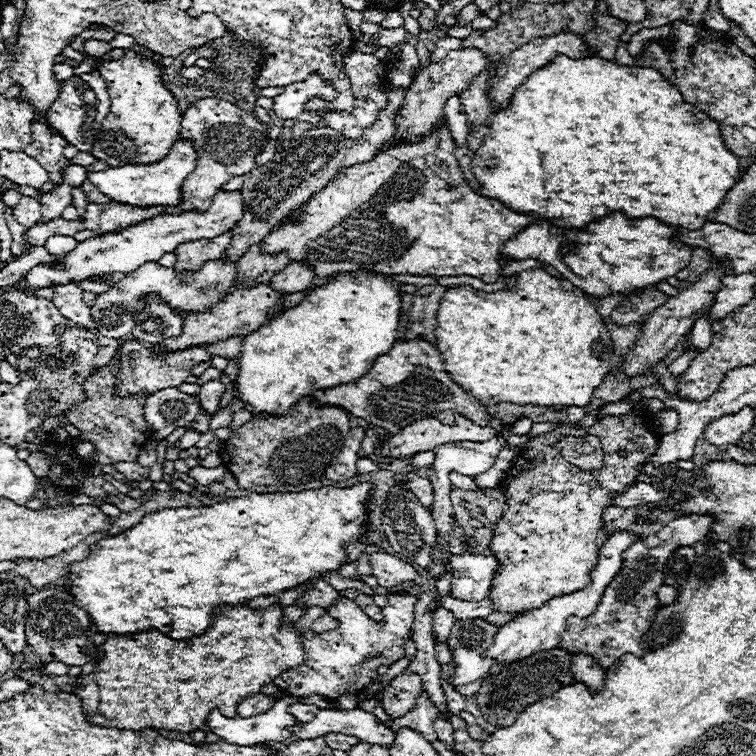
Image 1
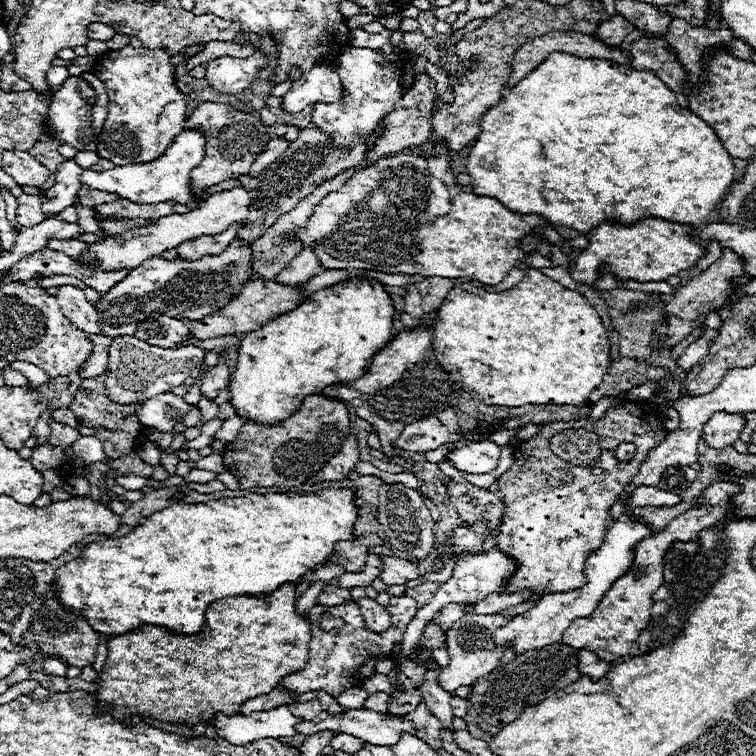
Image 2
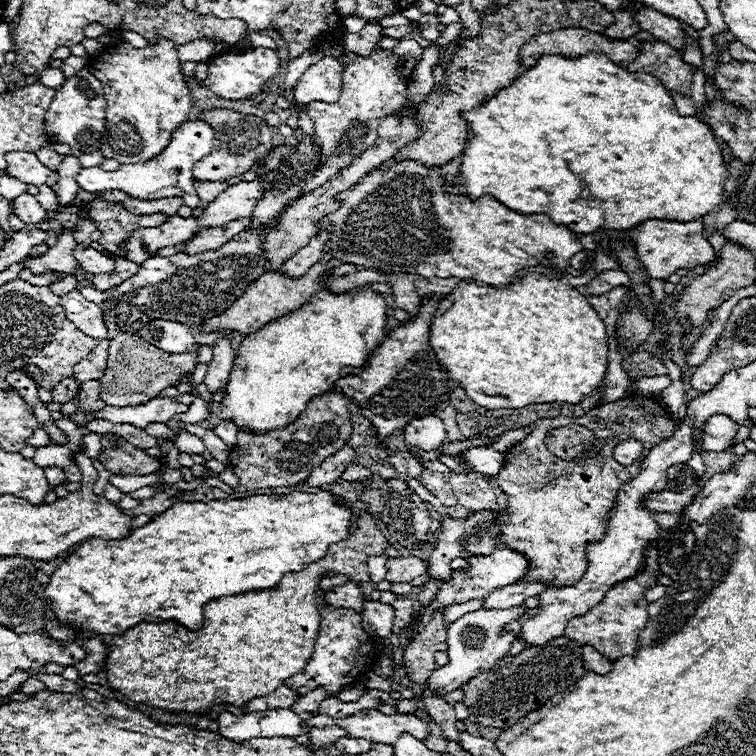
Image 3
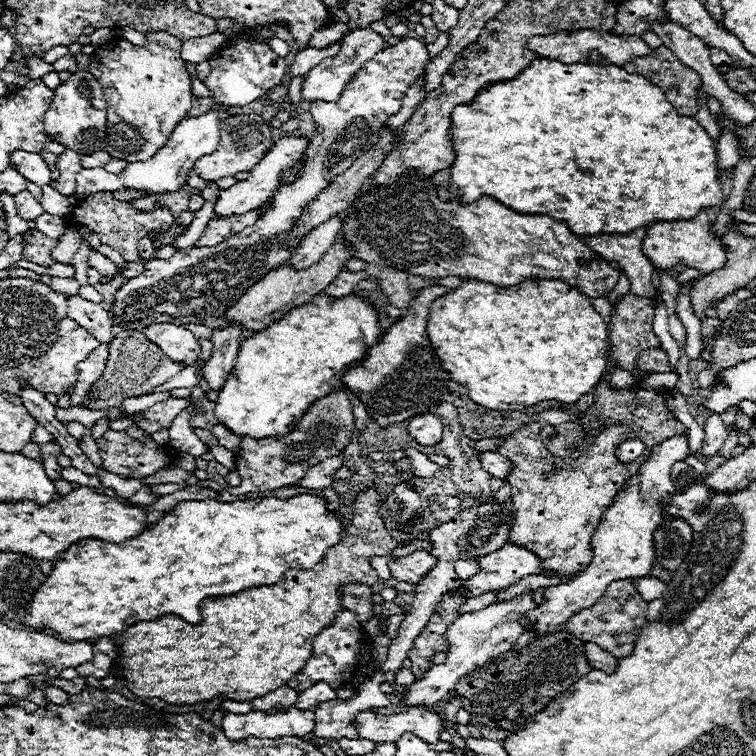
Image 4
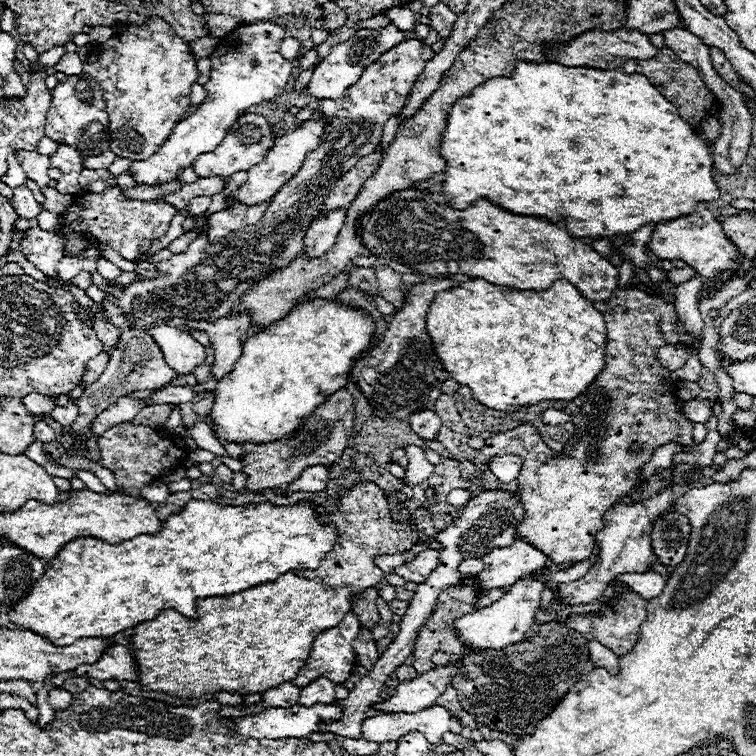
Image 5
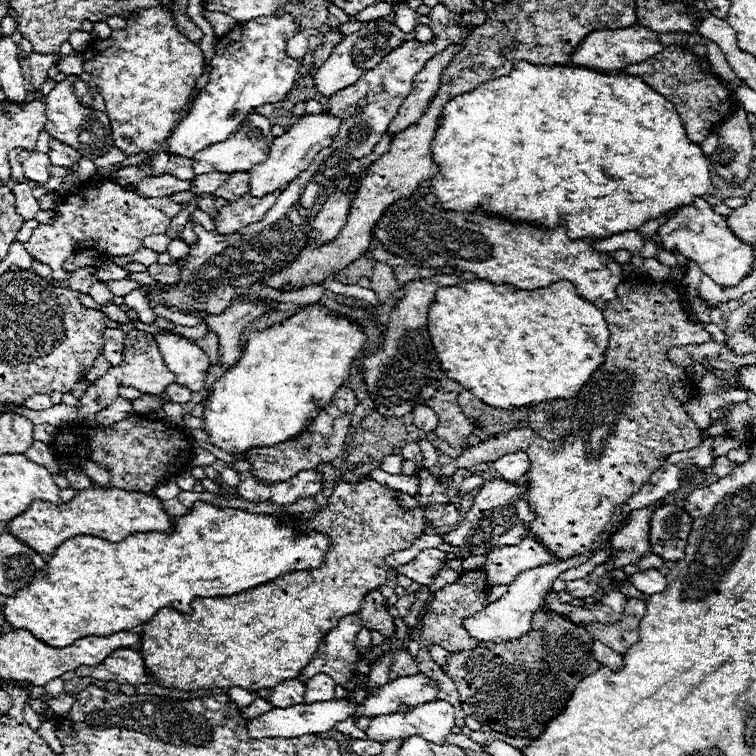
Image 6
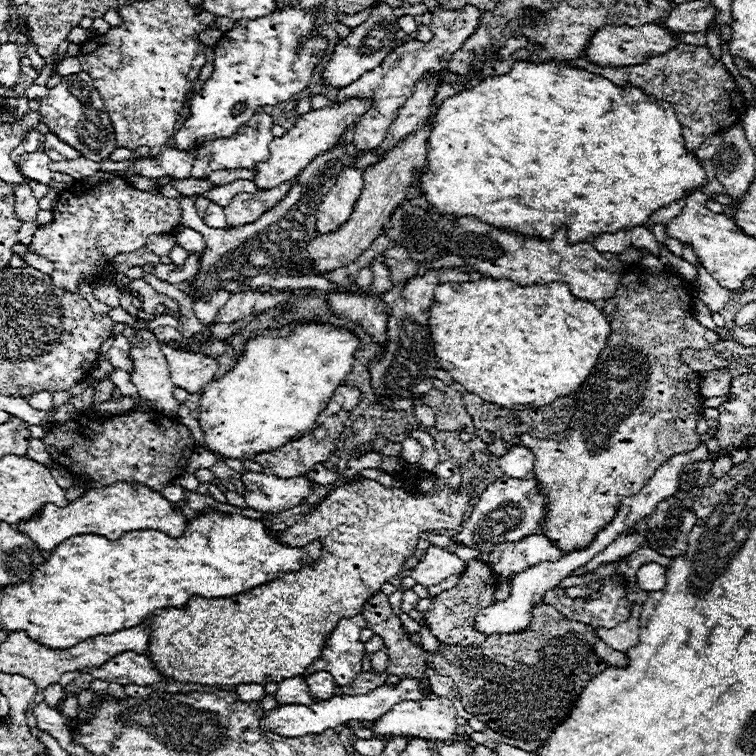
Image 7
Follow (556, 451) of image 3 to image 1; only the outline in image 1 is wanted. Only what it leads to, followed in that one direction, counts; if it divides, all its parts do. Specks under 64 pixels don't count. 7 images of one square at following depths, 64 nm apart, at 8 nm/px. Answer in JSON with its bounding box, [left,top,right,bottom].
[554,434,602,470]

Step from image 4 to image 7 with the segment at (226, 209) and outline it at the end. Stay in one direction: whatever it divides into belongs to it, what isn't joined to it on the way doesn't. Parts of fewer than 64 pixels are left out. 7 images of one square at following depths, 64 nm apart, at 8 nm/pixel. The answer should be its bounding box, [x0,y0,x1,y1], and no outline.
[256,98,372,190]

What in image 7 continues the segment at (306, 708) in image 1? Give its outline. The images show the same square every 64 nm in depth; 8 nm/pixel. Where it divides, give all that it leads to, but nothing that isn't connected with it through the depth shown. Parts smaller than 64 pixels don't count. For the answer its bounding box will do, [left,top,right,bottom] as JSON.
[306,670,336,700]

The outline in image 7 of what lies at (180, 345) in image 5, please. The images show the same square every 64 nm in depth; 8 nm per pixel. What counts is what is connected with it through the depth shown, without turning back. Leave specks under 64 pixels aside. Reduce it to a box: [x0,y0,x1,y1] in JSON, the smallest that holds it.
[160,342,218,394]

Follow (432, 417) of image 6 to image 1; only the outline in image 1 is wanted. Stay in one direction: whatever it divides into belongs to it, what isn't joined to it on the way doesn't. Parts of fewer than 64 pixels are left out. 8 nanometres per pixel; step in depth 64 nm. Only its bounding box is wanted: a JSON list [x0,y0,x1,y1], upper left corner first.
[376,416,498,458]

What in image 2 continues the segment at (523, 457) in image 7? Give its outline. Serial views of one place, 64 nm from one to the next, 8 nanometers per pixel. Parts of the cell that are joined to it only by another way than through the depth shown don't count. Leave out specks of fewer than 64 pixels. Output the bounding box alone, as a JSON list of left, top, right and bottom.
[446,442,500,474]

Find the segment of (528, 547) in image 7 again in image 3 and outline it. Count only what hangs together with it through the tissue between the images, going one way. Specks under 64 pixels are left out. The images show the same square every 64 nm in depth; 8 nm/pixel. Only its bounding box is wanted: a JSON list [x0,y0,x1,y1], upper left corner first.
[424,546,530,624]

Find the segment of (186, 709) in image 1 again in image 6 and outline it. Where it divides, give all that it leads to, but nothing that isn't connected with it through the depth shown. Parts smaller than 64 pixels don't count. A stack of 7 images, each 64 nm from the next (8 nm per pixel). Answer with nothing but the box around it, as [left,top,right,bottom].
[142,480,460,690]

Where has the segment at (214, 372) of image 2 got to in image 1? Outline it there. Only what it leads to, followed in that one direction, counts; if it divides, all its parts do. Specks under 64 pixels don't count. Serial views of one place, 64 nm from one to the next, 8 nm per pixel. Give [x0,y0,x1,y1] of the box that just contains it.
[198,378,224,412]

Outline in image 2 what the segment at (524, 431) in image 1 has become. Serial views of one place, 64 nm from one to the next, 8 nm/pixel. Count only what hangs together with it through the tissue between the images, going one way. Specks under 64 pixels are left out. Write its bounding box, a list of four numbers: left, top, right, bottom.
[488,427,521,446]

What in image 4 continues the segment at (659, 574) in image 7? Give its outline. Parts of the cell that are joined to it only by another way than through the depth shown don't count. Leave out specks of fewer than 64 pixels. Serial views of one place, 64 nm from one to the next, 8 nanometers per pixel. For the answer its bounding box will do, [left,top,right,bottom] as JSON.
[632,576,666,602]

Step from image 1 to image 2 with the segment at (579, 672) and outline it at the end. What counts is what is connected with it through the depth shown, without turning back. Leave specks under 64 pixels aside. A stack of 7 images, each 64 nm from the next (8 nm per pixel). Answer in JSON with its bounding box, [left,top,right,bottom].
[578,650,610,680]

